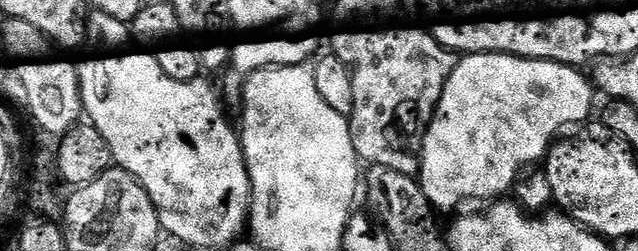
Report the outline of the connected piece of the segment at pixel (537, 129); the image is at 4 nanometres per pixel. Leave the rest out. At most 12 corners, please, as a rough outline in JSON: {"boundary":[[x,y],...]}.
{"boundary":[[463,56],[420,149],[443,213],[591,117],[564,63]]}

